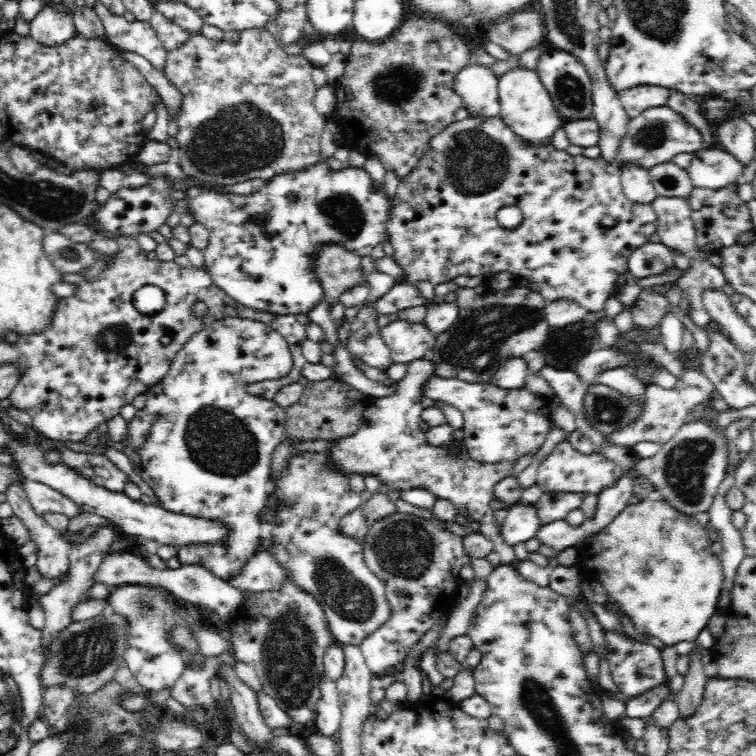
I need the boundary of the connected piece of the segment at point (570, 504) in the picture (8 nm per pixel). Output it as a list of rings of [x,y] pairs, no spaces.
[[[545,492],[536,502],[538,518],[542,525],[550,524],[556,520],[564,520],[572,510],[579,509],[583,498],[578,493]]]

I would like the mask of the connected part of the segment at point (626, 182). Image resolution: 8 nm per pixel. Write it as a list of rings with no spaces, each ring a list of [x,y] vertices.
[[[626,163],[621,166],[621,185],[627,199],[640,204],[651,204],[657,197],[649,170],[638,164]]]

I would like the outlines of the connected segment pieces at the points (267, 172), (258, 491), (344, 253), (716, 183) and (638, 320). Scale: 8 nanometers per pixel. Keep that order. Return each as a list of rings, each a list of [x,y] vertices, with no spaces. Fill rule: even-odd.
[[[252,28],[252,30],[240,31],[238,33],[239,39],[237,41],[210,40],[200,34],[193,35],[180,48],[167,52],[167,61],[163,72],[165,77],[178,89],[178,92],[182,93],[182,106],[180,106],[180,112],[176,116],[178,124],[176,140],[179,145],[178,160],[181,162],[184,174],[199,180],[229,187],[232,190],[245,180],[262,178],[262,180],[268,181],[276,174],[286,174],[286,172],[292,172],[292,170],[302,170],[302,168],[314,166],[316,162],[321,160],[322,132],[324,132],[327,126],[327,118],[316,110],[313,103],[317,89],[312,79],[312,69],[314,66],[302,55],[288,55],[281,47],[276,45],[274,36],[266,30]]]
[[[228,317],[222,320],[212,322],[210,326],[206,326],[200,332],[196,332],[191,336],[191,339],[182,347],[182,351],[178,352],[174,358],[173,364],[170,366],[166,376],[158,384],[150,387],[148,392],[145,392],[146,402],[144,408],[137,411],[136,418],[127,421],[127,440],[126,443],[130,448],[133,448],[138,453],[141,460],[141,469],[139,470],[140,478],[150,486],[156,497],[162,501],[161,508],[168,512],[176,514],[184,514],[186,516],[195,516],[196,518],[207,518],[208,520],[219,520],[227,526],[227,537],[219,543],[192,543],[183,547],[177,548],[176,558],[181,565],[186,564],[201,564],[205,566],[214,576],[222,578],[225,581],[228,578],[234,578],[246,564],[246,560],[250,560],[256,552],[260,550],[260,528],[262,528],[262,519],[260,514],[266,509],[268,500],[268,484],[270,484],[271,461],[272,454],[275,448],[287,438],[284,430],[286,413],[274,399],[268,400],[261,396],[256,396],[248,391],[249,385],[264,380],[276,381],[288,375],[293,368],[293,357],[290,353],[289,344],[286,339],[273,328],[266,326],[261,322],[256,322],[248,318]]]
[[[334,242],[322,244],[322,246],[318,248],[318,254],[312,258],[312,267],[314,267],[316,279],[320,281],[320,287],[324,289],[324,300],[327,306],[329,306],[328,308],[338,303],[340,296],[348,291],[348,288],[354,288],[354,286],[369,286],[361,260],[362,258],[358,256],[358,254],[353,254],[350,250],[344,248],[344,246],[335,244]]]
[[[713,145],[693,152],[686,171],[694,187],[716,190],[741,182],[744,168],[732,154]]]
[[[642,288],[642,293],[638,300],[631,307],[634,326],[640,329],[649,329],[659,324],[662,317],[670,312],[670,302],[654,292],[653,288]]]

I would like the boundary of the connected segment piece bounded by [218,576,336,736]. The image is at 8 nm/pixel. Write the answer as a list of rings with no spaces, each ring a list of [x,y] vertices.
[[[284,576],[282,588],[280,590],[268,590],[264,592],[251,593],[246,604],[239,609],[235,615],[220,618],[221,631],[232,641],[232,651],[235,651],[235,658],[244,664],[249,664],[254,668],[257,677],[262,685],[262,692],[269,695],[275,704],[292,719],[291,728],[296,730],[296,734],[306,734],[315,729],[315,710],[320,700],[320,683],[325,677],[323,656],[326,649],[336,644],[335,637],[331,633],[325,612],[321,604],[309,592],[298,588]]]

